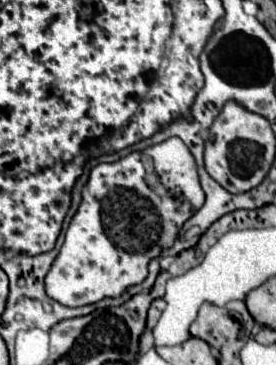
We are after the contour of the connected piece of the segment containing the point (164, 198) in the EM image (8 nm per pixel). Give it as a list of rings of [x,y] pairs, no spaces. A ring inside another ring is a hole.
[[[168,138],[144,152],[130,152],[112,164],[98,164],[90,172],[88,184],[82,190],[82,204],[46,276],[46,294],[64,306],[86,306],[104,298],[118,298],[126,288],[144,282],[148,262],[174,244],[182,224],[200,210],[202,204],[204,192],[198,182],[196,162],[180,138]]]

